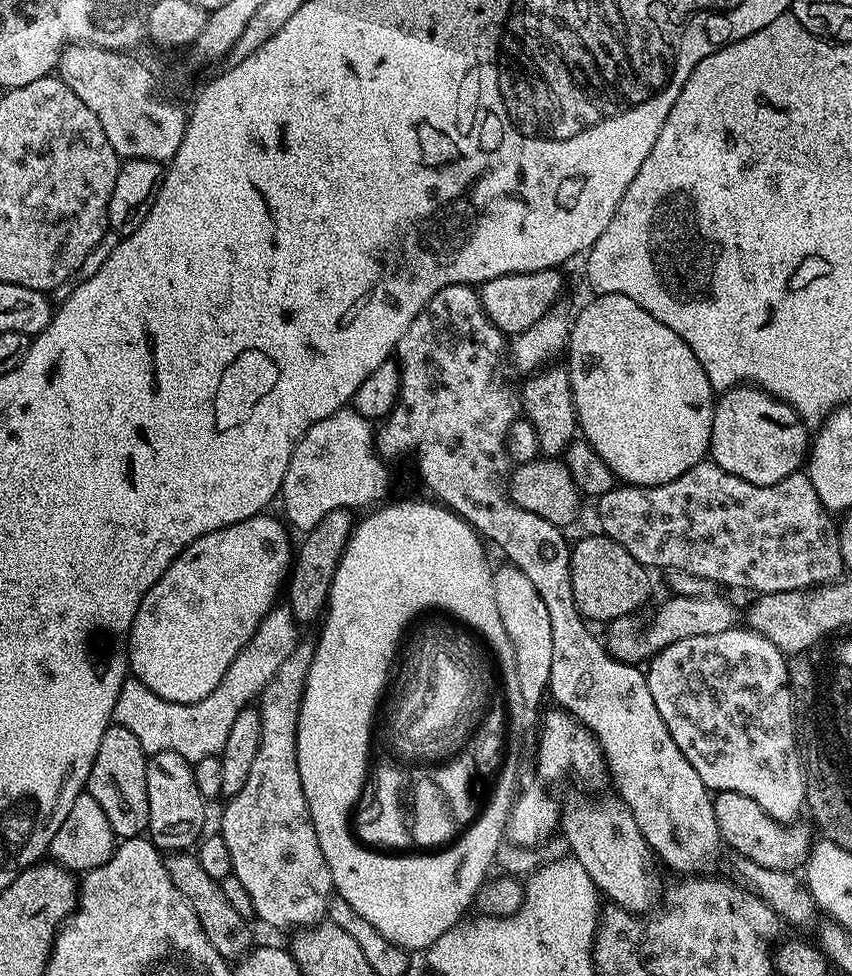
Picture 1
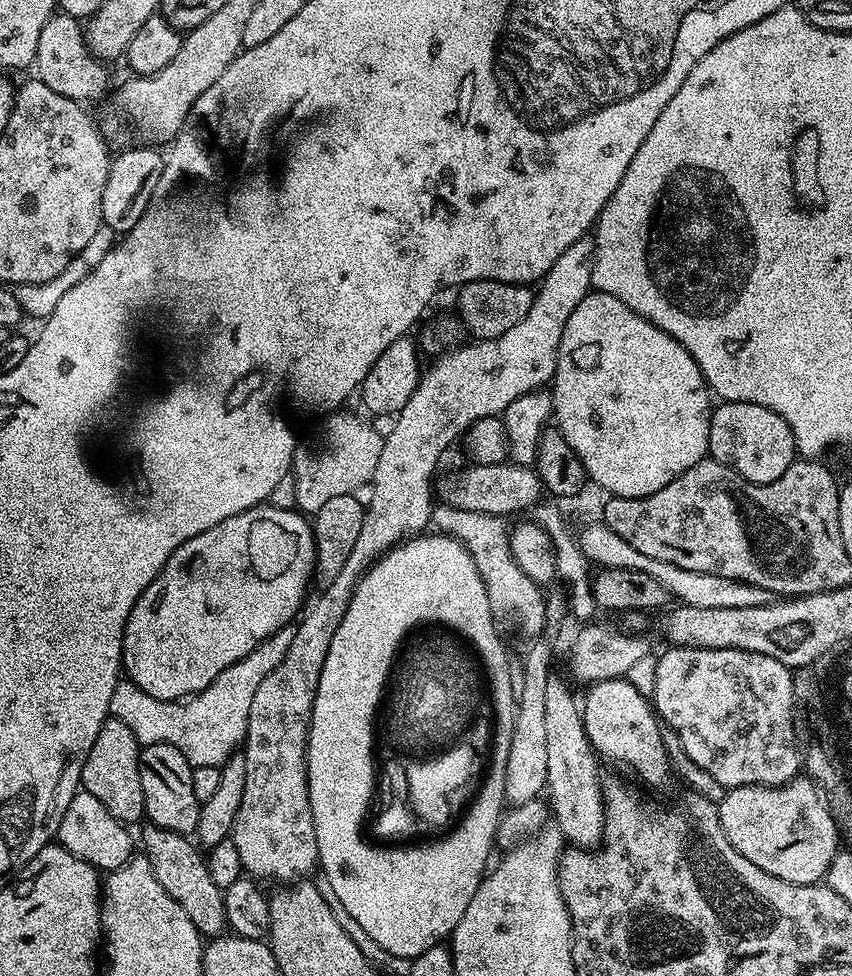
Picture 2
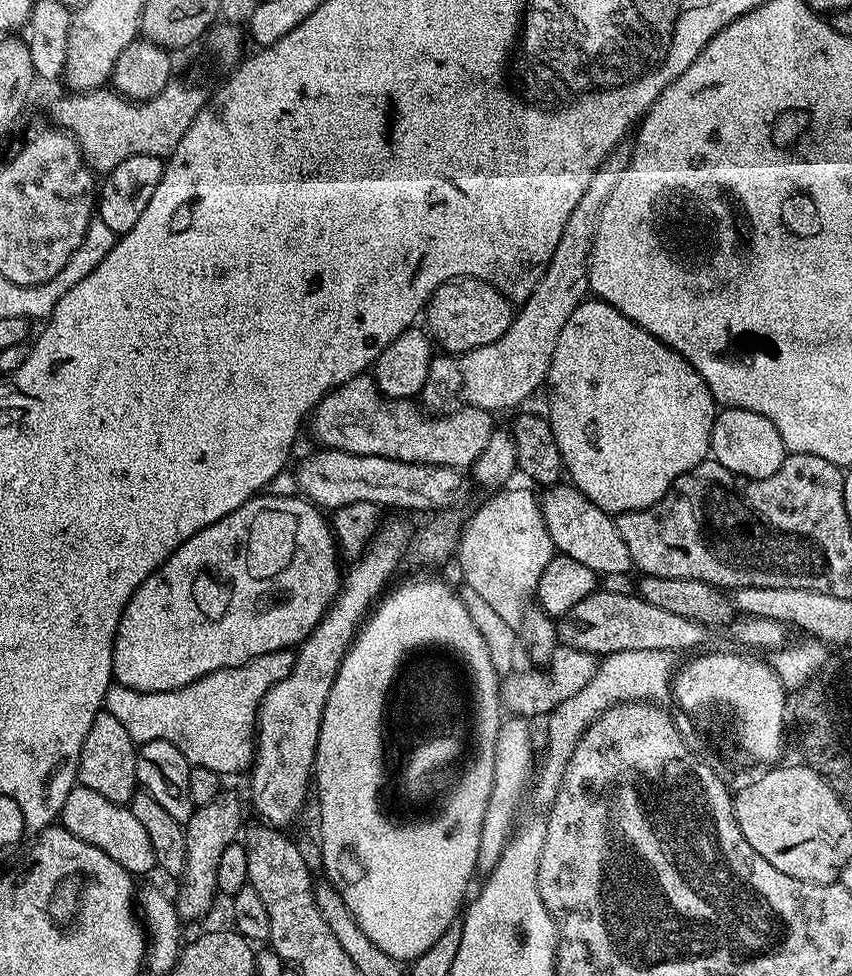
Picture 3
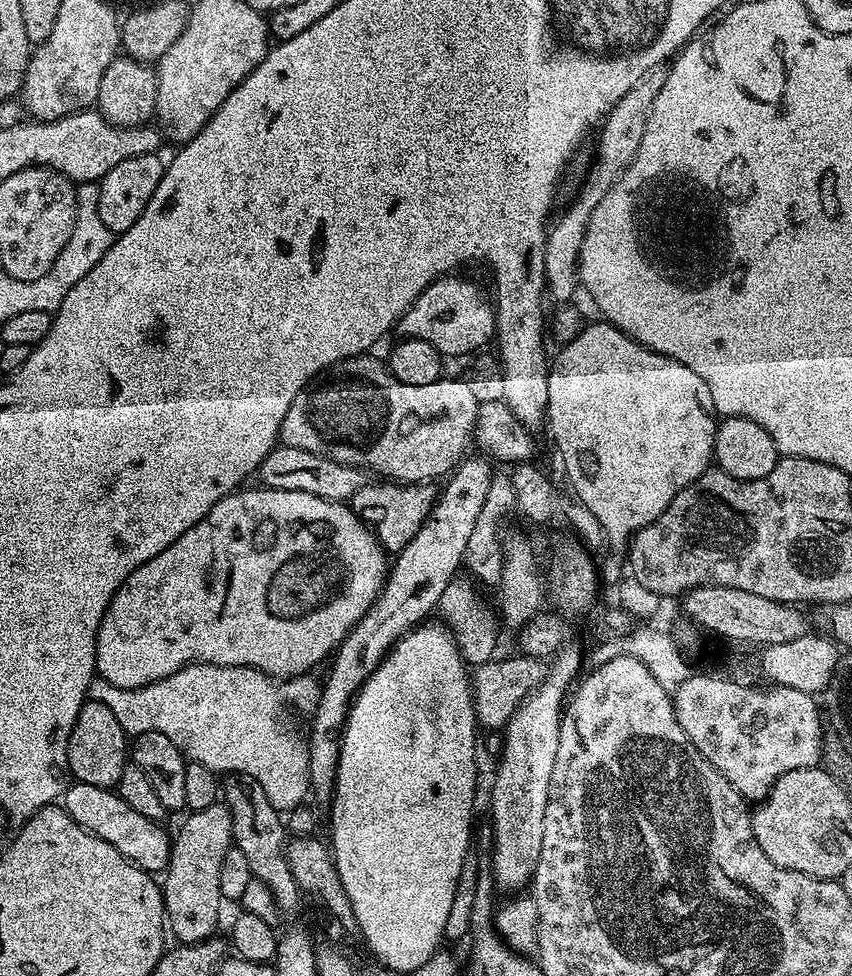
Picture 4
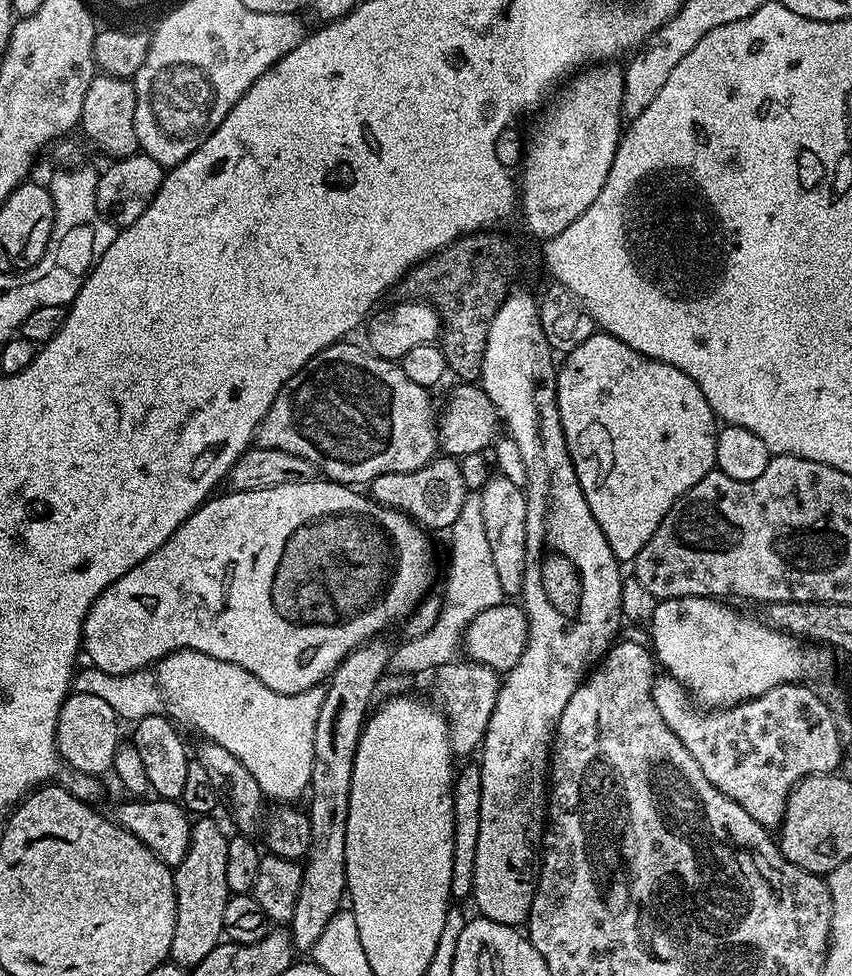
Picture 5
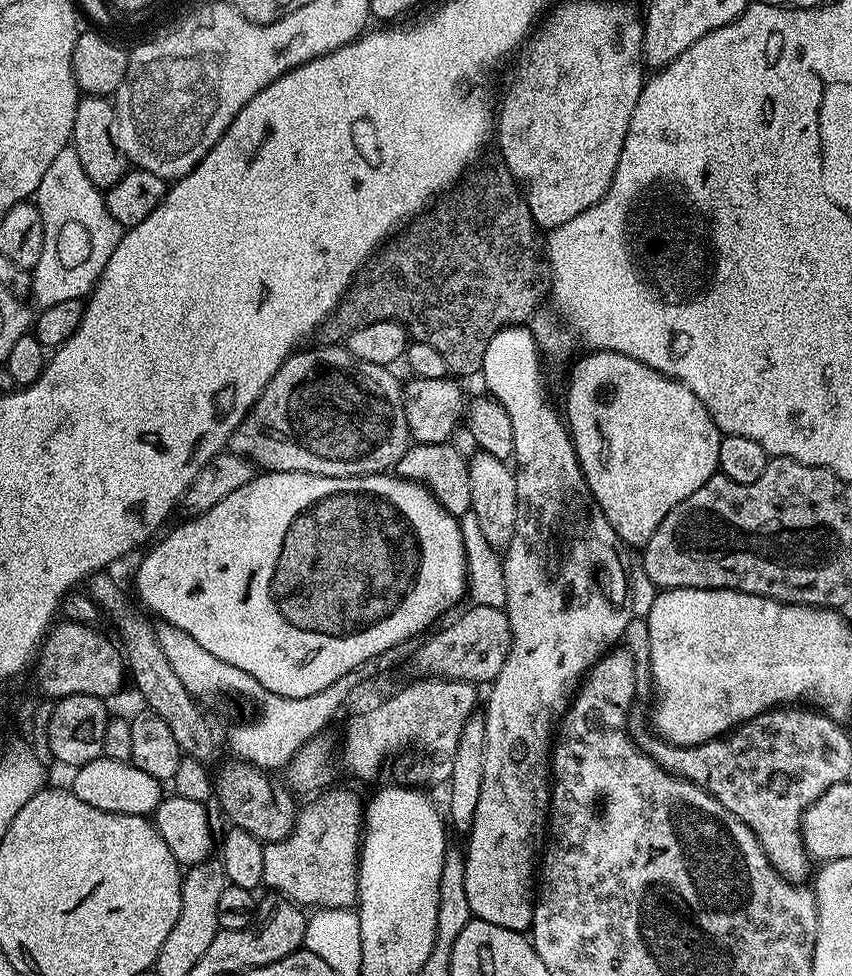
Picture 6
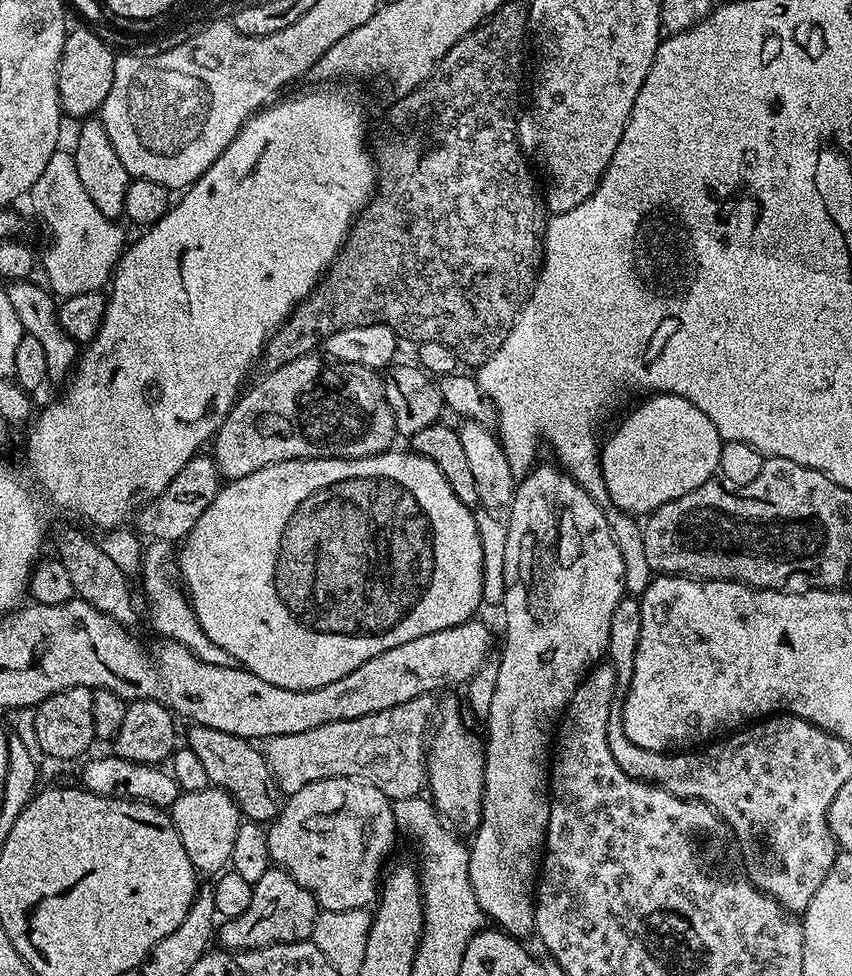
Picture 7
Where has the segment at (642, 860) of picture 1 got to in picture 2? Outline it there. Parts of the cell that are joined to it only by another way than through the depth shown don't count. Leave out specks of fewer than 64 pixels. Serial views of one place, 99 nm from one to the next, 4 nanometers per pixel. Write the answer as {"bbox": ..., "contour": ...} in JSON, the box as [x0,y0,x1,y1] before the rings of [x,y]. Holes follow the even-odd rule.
{"bbox":[546,674,604,850],"contour":[[[552,674],[549,678],[549,682],[546,685],[546,741],[547,741],[547,773],[546,778],[548,779],[546,787],[546,796],[550,801],[550,812],[554,817],[554,823],[560,828],[560,835],[564,837],[565,841],[569,845],[577,848],[587,848],[589,850],[595,849],[597,845],[601,843],[604,835],[604,793],[602,791],[602,779],[600,780],[600,770],[596,766],[598,765],[598,757],[595,752],[592,751],[592,744],[588,740],[588,735],[584,729],[584,713],[581,705],[572,697],[571,692],[567,686],[564,685],[564,680],[558,674]]]}

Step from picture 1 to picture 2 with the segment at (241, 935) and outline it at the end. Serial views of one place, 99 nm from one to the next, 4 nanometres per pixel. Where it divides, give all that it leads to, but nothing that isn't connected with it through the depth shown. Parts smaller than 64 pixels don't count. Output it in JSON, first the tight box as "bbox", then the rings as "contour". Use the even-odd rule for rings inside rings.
{"bbox":[138,822,225,938],"contour":[[[148,822],[143,825],[140,836],[138,832],[138,844],[142,847],[143,855],[150,862],[150,870],[154,878],[158,878],[162,890],[186,910],[190,922],[200,931],[201,937],[215,938],[225,931],[224,918],[224,893],[214,881],[210,879],[208,861],[203,851],[196,852],[197,845],[189,837],[178,834],[174,830],[166,830],[162,826]]]}

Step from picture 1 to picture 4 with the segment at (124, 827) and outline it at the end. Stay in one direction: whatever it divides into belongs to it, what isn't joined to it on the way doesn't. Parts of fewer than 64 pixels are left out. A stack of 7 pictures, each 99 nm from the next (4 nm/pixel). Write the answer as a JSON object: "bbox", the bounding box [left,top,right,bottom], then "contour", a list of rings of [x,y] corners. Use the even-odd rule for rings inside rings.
{"bbox":[68,700,130,789],"contour":[[[85,700],[78,718],[74,722],[74,730],[68,736],[68,769],[69,773],[82,784],[102,786],[115,789],[122,778],[122,770],[126,757],[130,752],[130,740],[118,726],[114,713],[102,702]]]}

